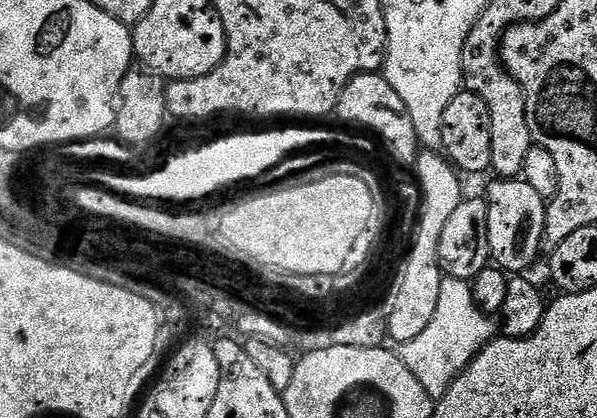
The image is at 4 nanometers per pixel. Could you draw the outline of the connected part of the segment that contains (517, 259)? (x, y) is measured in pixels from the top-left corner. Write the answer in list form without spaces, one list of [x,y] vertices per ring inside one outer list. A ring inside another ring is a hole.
[[[496,178],[486,199],[486,234],[490,234],[491,263],[509,274],[527,273],[527,268],[542,256],[542,238],[548,213],[546,202],[523,178]]]

